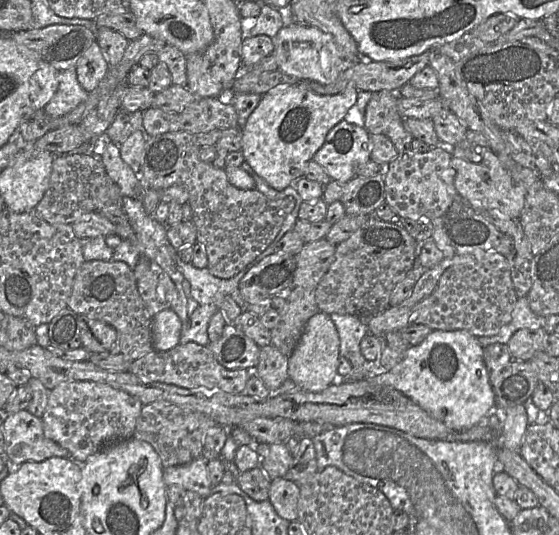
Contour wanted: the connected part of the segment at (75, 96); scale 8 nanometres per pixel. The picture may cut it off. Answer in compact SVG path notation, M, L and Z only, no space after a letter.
M76 68L59 73L58 90L43 110L51 117L61 117L84 103L89 93L80 85Z

